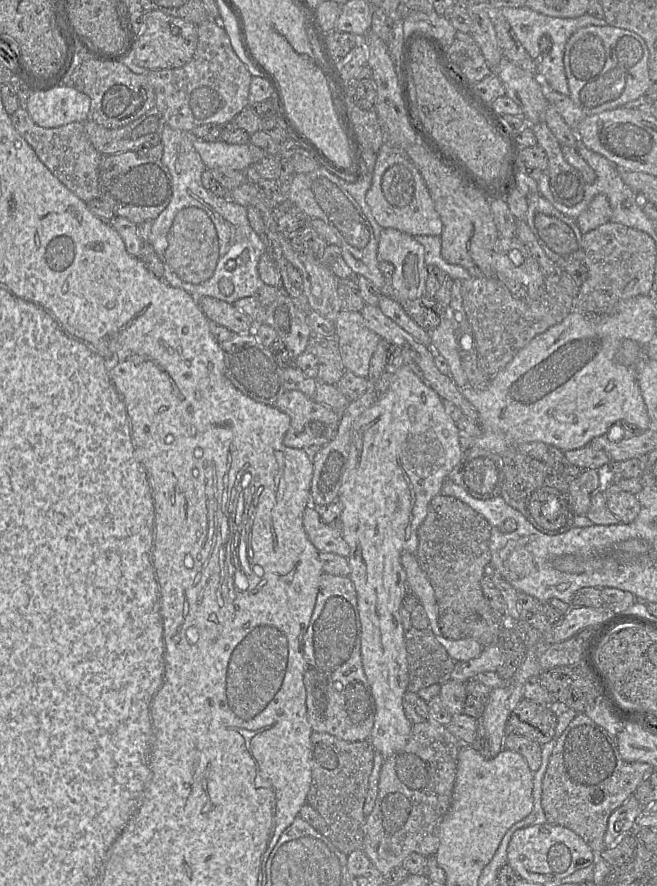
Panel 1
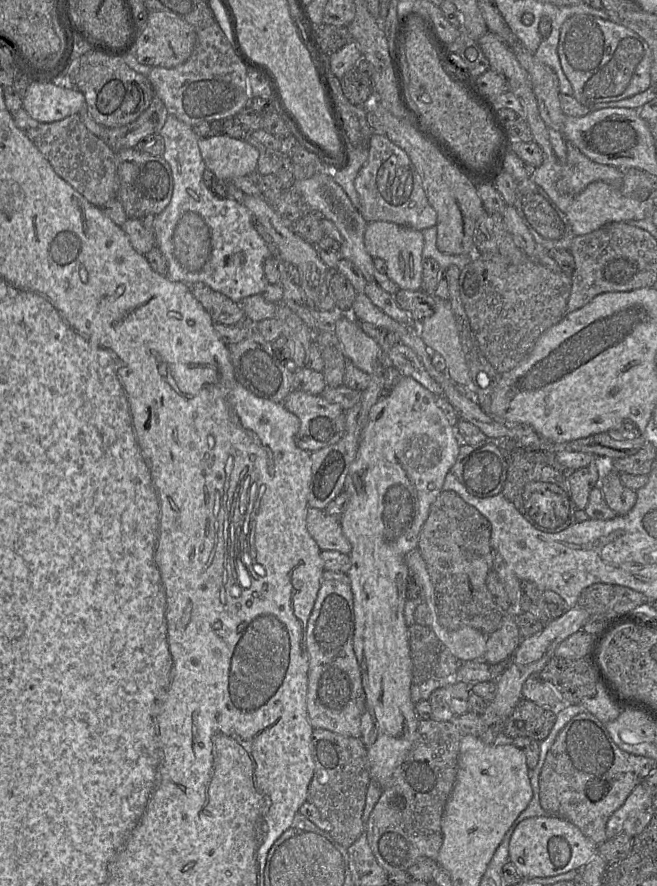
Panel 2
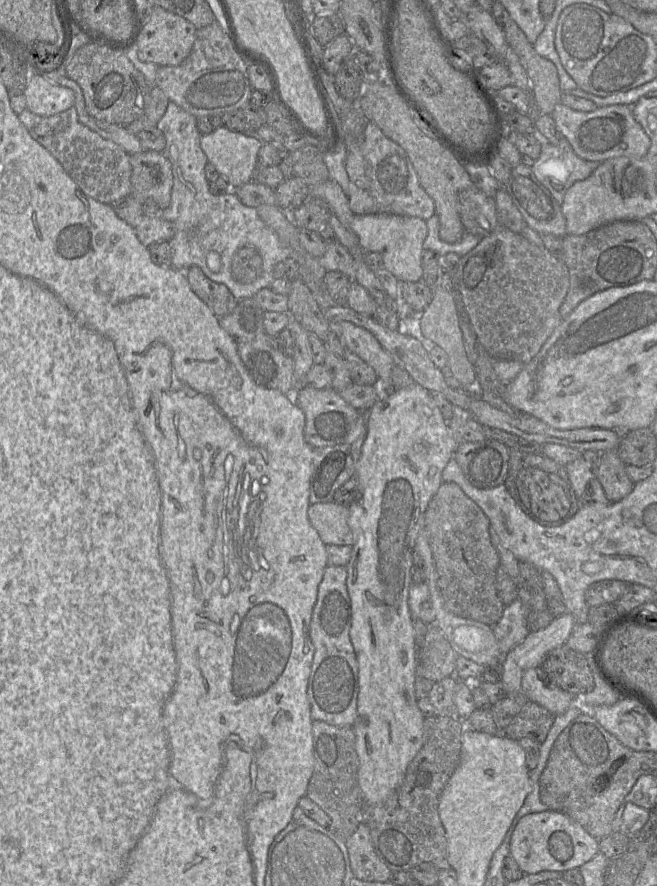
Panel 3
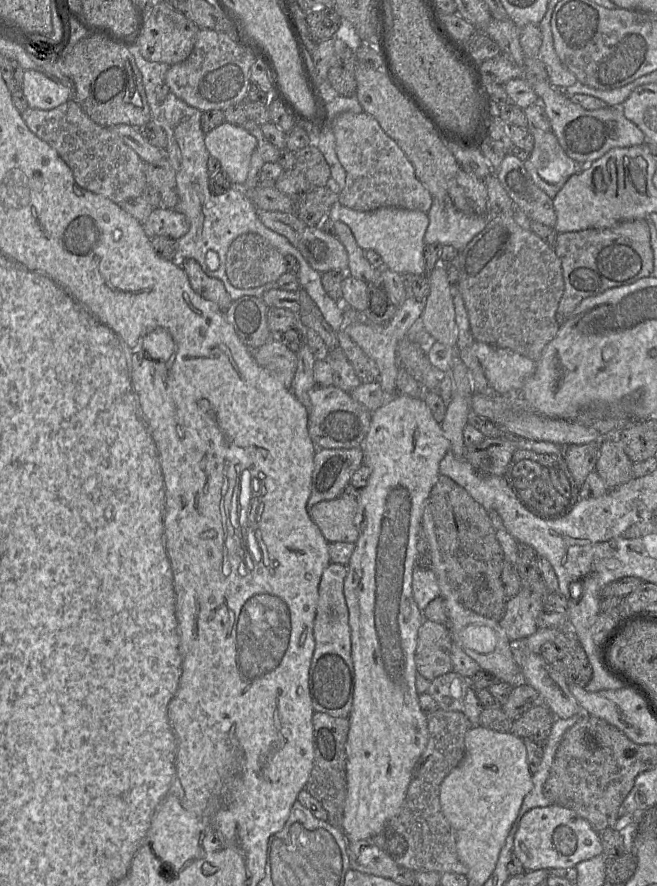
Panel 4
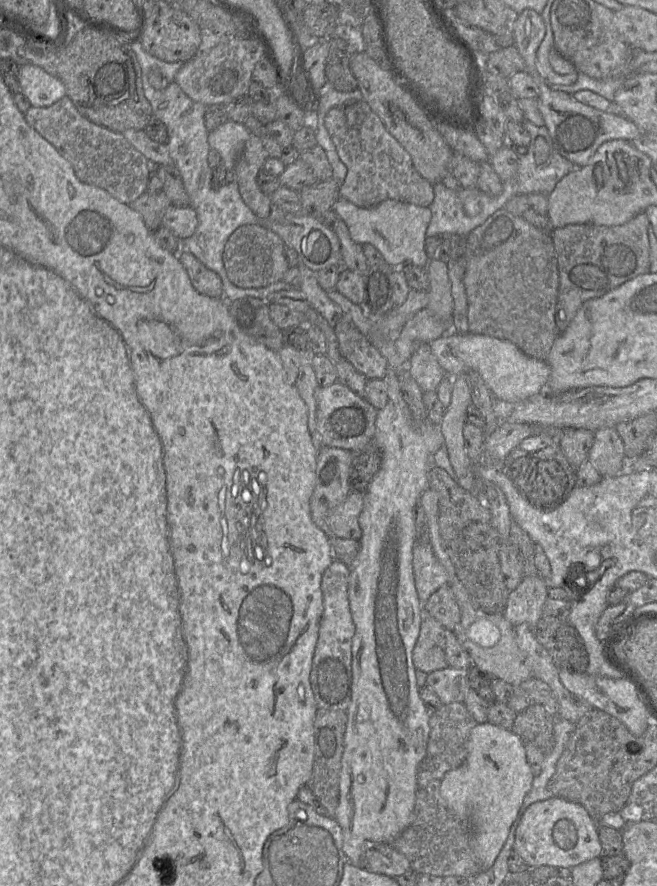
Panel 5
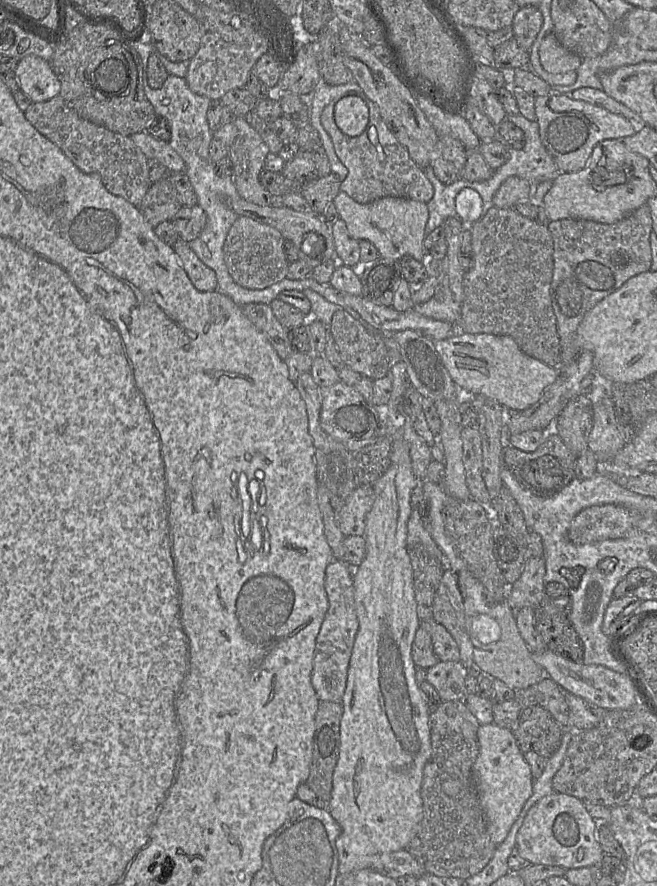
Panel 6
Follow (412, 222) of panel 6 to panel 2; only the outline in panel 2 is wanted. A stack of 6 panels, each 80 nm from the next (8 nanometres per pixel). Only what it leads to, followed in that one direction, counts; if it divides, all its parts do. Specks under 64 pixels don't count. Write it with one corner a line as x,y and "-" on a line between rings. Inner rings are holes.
368,222
364,234
364,245
372,258
380,258
385,262
386,275
400,289
416,291
422,288
424,238
421,231
392,222

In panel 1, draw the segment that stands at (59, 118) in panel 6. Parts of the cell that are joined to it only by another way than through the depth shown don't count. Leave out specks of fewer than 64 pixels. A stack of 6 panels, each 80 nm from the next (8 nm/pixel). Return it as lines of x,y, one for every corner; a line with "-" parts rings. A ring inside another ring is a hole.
21,107
10,116
10,119
13,127
32,147
40,161
70,191
85,202
99,198
98,174
103,156
91,144
85,132
84,122
72,122
56,128
43,128
36,125
28,111

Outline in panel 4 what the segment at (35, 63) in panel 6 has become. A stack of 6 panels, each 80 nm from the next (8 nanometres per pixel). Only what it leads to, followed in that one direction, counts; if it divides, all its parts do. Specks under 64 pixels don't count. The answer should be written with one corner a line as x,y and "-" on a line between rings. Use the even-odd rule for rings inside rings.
25,70
21,88
29,108
51,110
73,98
73,89
36,70

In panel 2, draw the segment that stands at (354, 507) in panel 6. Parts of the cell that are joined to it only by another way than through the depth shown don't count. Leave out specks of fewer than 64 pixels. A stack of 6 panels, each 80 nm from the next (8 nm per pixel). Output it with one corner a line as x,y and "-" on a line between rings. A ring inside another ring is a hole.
309,507
307,530
321,550
334,550
349,555
352,546
343,534
340,517

